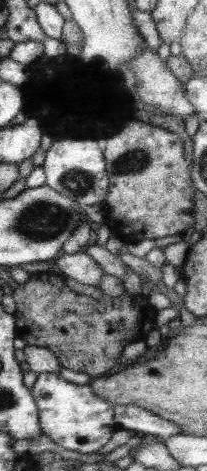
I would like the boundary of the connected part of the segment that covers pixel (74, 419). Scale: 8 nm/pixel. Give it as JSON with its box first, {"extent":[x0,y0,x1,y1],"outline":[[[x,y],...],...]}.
{"extent":[31,373,120,453],"outline":[[[39,373],[31,389],[41,409],[44,435],[64,449],[94,453],[110,441],[114,431],[120,430],[114,423],[114,406],[95,394],[91,385],[76,385],[58,373]]]}

